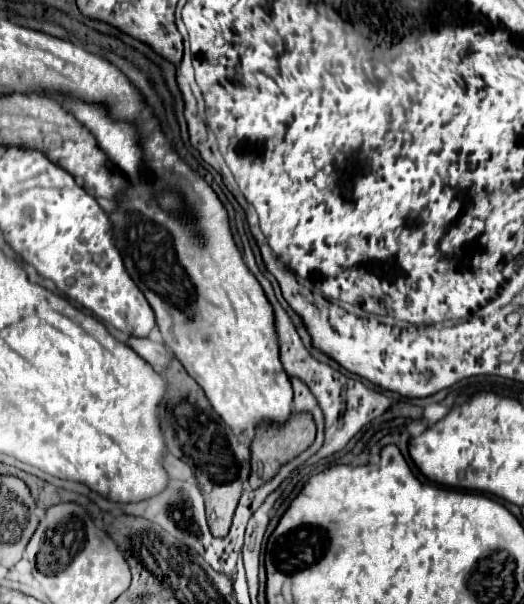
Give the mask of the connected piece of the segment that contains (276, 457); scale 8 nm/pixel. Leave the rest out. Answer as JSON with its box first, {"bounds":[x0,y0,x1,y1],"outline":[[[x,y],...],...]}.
{"bounds":[249,411,315,489],"outline":[[[303,411],[303,413],[291,413],[289,419],[283,425],[271,423],[271,421],[261,421],[255,427],[255,435],[251,441],[251,475],[249,475],[249,485],[255,489],[255,485],[263,485],[263,481],[271,479],[279,465],[291,461],[297,457],[301,451],[305,451],[315,439],[315,421],[313,415]]]}

